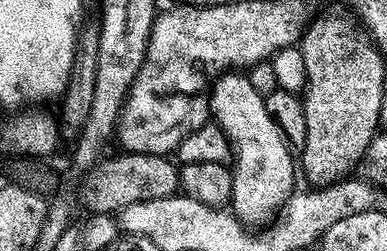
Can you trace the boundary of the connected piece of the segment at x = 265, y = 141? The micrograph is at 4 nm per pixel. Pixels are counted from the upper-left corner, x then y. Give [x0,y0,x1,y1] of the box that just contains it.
[210,73,298,226]

